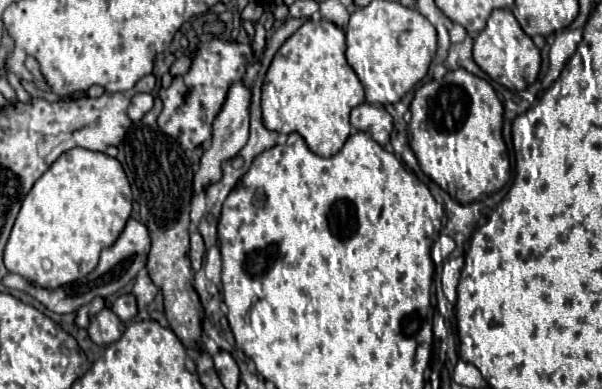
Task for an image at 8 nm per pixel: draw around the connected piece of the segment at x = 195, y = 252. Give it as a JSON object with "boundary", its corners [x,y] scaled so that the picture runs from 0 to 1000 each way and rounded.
{"boundary":[[[319,599],[316,604],[316,671],[319,671],[322,697],[336,686],[336,661],[339,661],[339,620],[332,599]]]}

